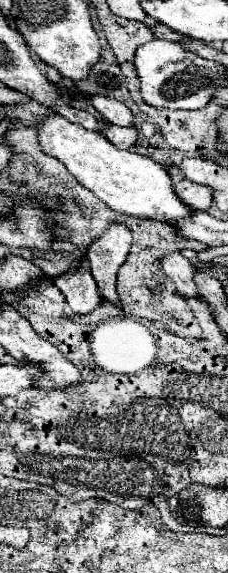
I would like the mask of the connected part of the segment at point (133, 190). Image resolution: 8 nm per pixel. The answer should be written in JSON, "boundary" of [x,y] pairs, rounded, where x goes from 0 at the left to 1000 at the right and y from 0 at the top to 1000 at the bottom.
{"boundary":[[[263,201],[167,208],[158,229],[184,264],[272,281],[289,295],[342,312],[342,319],[430,340],[465,358],[482,358],[482,365],[623,382],[693,382],[737,389],[763,389],[842,372],[833,365],[816,365],[816,358],[798,358],[798,351],[781,351],[737,298],[658,274],[605,271],[588,264],[526,264],[447,232],[386,229],[360,218],[307,215]]]}

